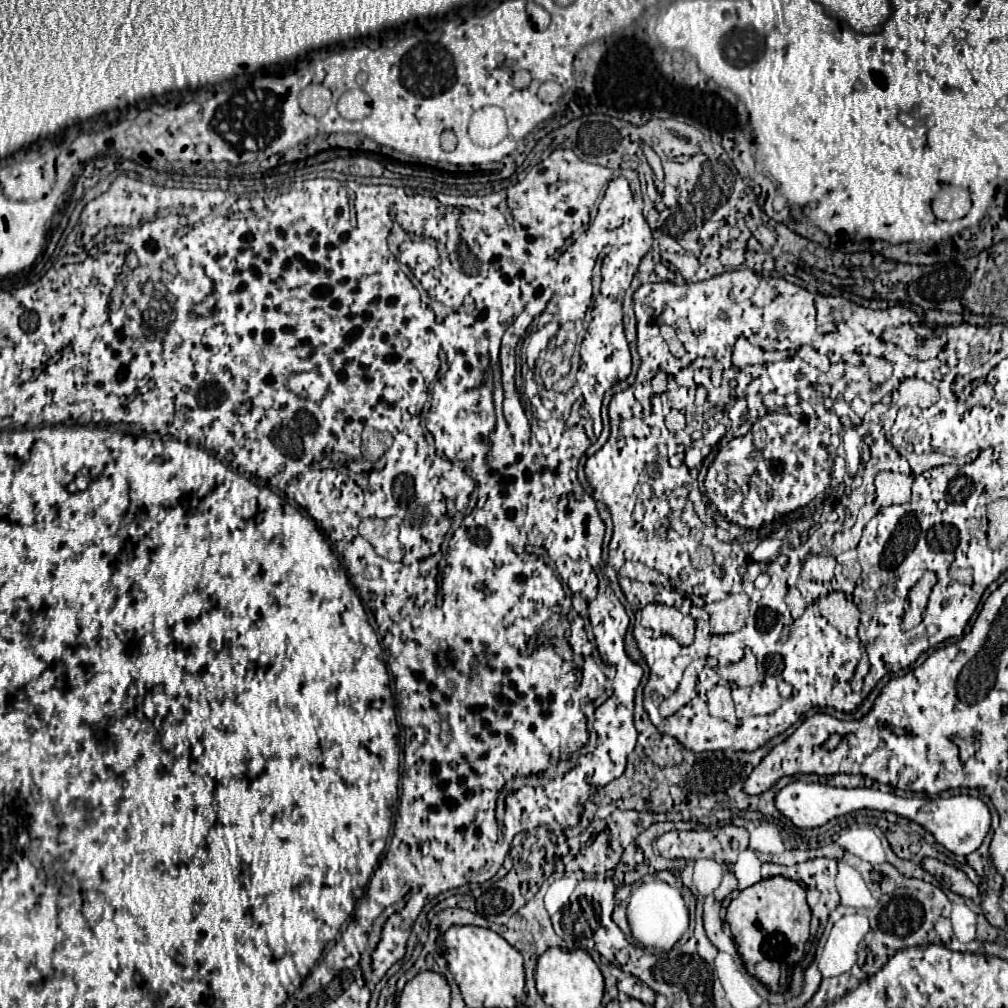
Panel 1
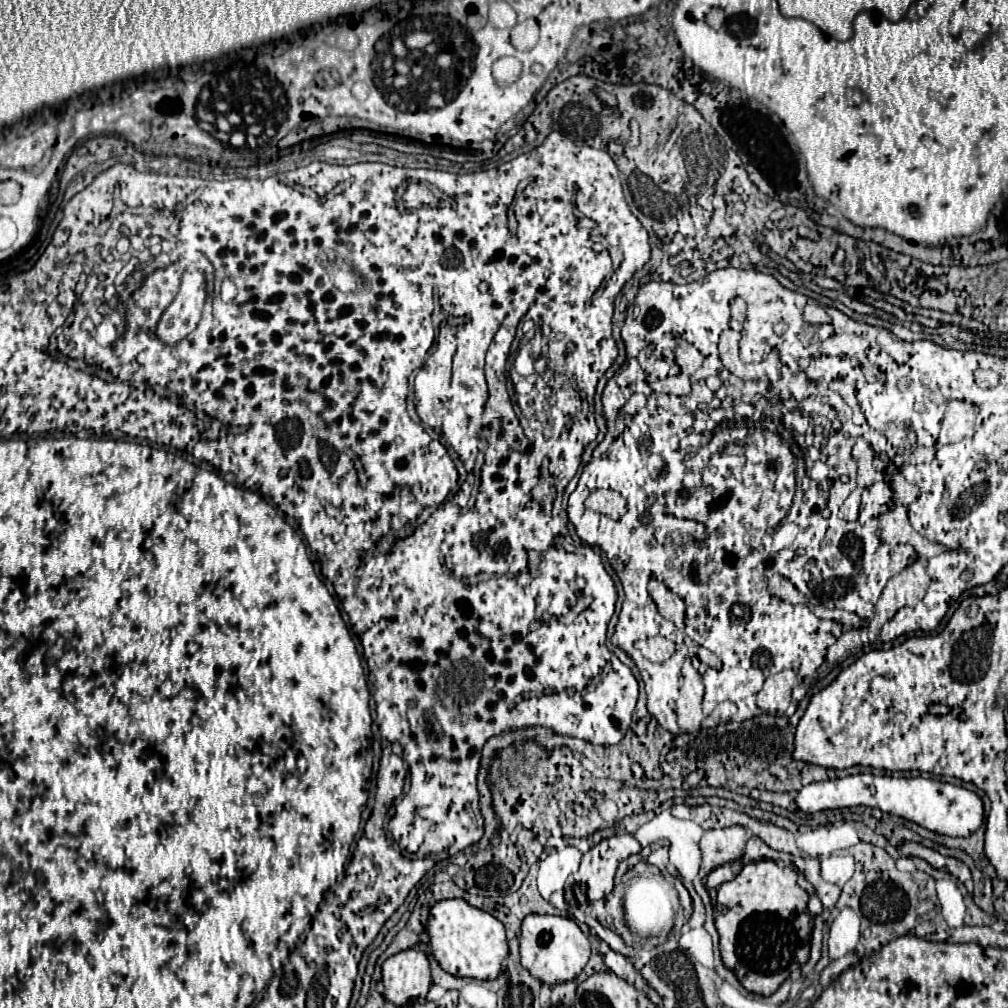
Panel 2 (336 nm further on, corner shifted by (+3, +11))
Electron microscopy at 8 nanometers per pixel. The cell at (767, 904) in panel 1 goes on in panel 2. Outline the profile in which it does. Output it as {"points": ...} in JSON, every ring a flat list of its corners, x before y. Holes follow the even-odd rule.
{"points":[[773,860,745,864,737,878,719,886,715,926,721,938,721,958,749,992,771,996,791,972,807,962,811,940,807,900,809,894,797,884,797,870,781,868]]}

